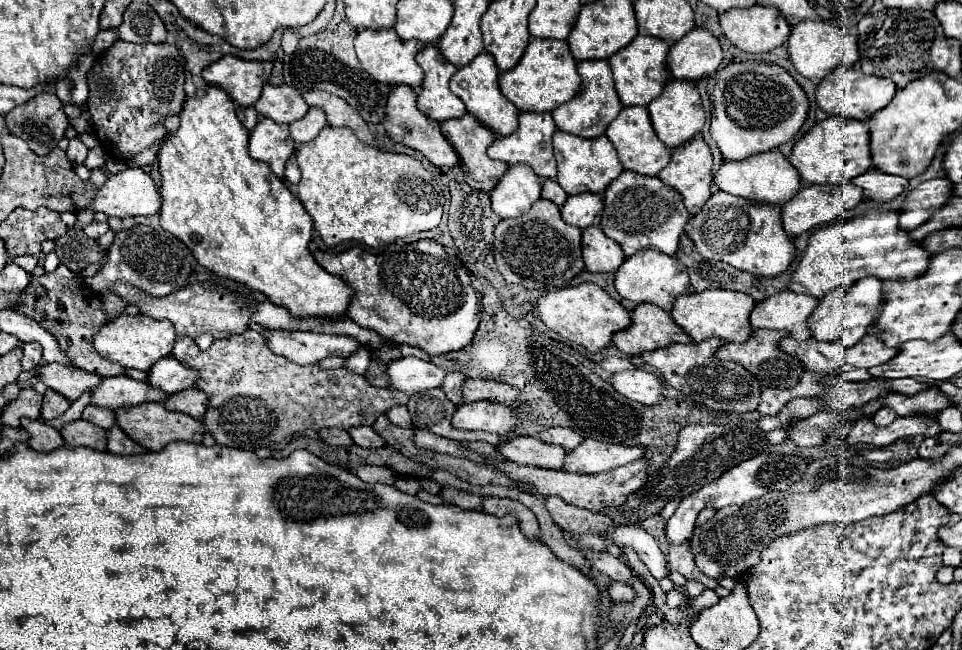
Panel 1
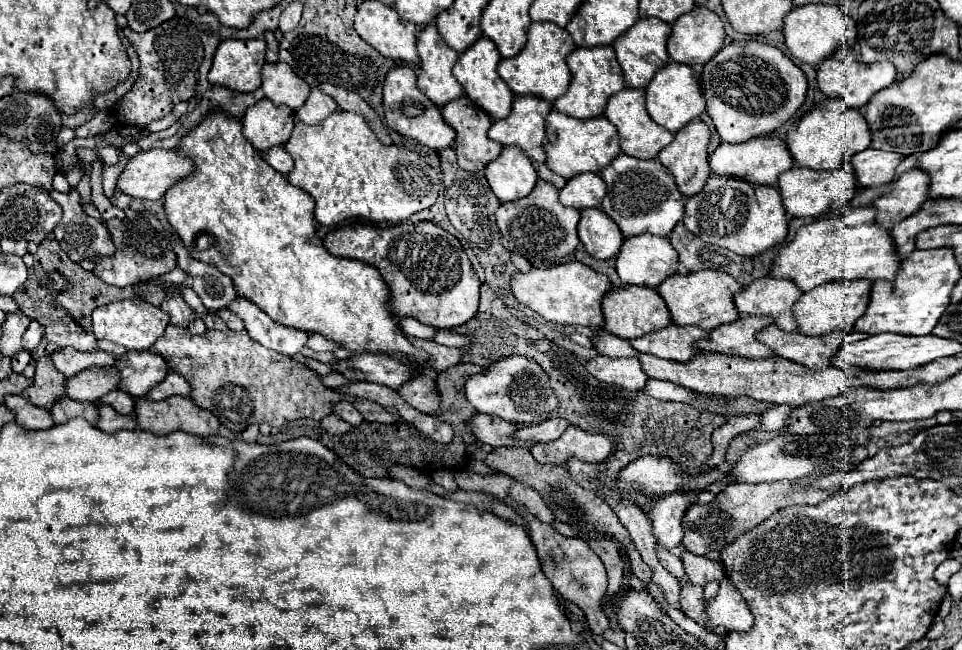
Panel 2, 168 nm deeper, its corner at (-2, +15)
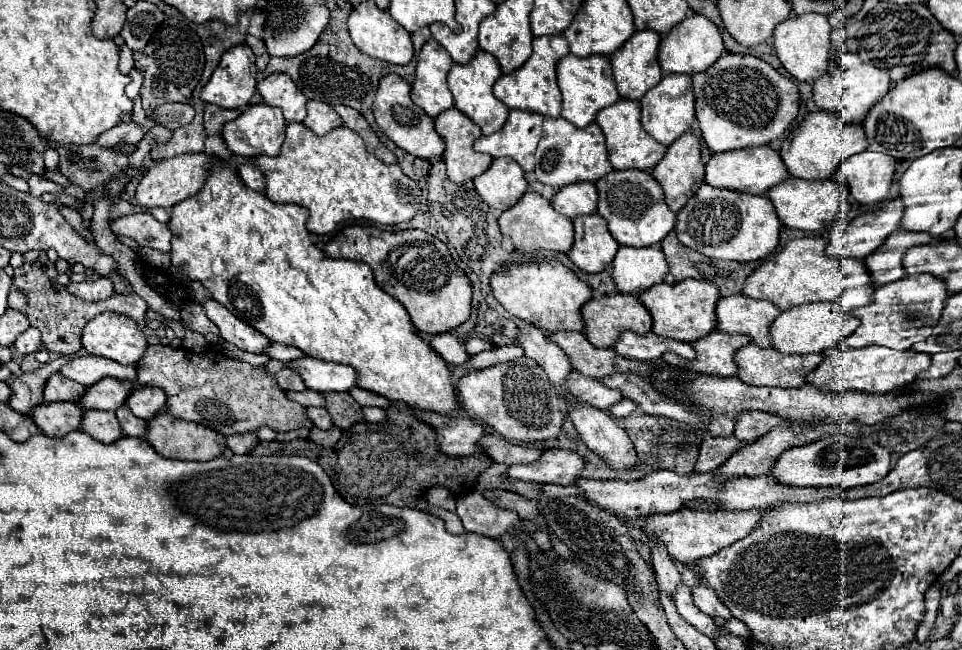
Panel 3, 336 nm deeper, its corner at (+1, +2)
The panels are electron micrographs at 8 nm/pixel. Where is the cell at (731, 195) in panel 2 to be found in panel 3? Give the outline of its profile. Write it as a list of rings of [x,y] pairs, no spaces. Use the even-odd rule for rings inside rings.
[[[705,182],[683,206],[683,210],[679,210],[675,224],[677,238],[685,246],[709,258],[735,262],[755,262],[769,256],[779,244],[779,230],[781,220],[777,218],[767,196],[751,196],[725,188],[713,188]]]

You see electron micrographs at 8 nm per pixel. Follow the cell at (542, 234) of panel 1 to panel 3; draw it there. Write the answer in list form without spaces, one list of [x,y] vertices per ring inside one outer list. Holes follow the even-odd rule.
[[[525,192],[523,198],[499,216],[501,234],[511,238],[517,252],[527,254],[533,260],[541,260],[549,252],[567,252],[573,246],[573,222],[553,210],[551,202],[537,192]]]

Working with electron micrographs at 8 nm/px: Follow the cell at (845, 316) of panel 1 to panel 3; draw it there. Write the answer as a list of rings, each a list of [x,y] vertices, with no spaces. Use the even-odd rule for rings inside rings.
[[[815,302],[815,304],[801,304],[787,312],[781,312],[771,324],[771,338],[773,348],[783,354],[811,354],[837,346],[841,340],[853,334],[857,326],[859,322],[849,312],[845,312],[837,302]]]

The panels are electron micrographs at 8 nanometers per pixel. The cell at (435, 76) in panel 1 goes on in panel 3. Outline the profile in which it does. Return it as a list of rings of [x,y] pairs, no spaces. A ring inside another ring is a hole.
[[[427,40],[421,48],[417,60],[415,82],[411,88],[411,100],[421,106],[431,118],[437,118],[441,112],[453,108],[453,96],[447,88],[447,72],[451,70],[453,60],[437,40]]]

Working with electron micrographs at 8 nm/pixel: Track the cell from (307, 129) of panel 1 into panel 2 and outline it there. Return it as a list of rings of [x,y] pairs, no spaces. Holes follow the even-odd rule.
[[[314,87],[306,99],[306,103],[296,111],[296,117],[306,123],[306,125],[318,125],[322,123],[328,115],[332,115],[338,109],[336,101],[322,93],[318,87]]]

